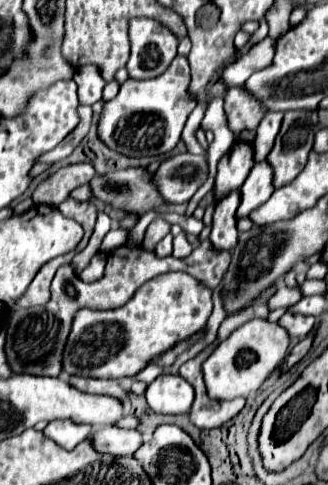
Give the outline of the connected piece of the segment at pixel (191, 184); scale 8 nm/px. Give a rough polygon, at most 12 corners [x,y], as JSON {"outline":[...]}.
{"outline":[[171,154],[153,174],[165,202],[183,204],[207,178],[195,154]]}

